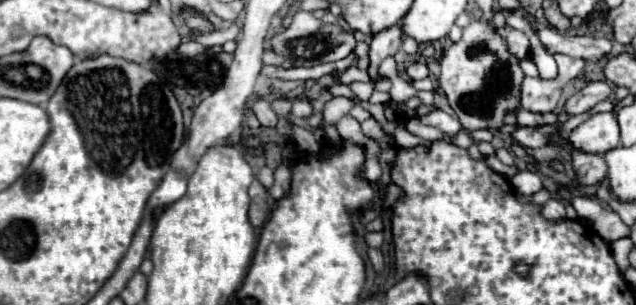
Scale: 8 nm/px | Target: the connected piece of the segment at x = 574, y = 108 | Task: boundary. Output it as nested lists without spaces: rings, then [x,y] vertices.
[[[604,80],[590,82],[580,92],[566,98],[566,102],[562,106],[562,112],[566,112],[568,116],[578,116],[578,114],[590,110],[594,104],[606,100],[610,92],[612,92],[612,86],[608,82],[604,82]]]

